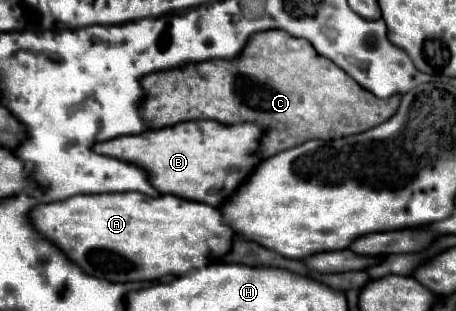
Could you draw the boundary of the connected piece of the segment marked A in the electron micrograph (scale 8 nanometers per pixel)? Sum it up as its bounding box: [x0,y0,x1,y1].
[31,193,233,281]

